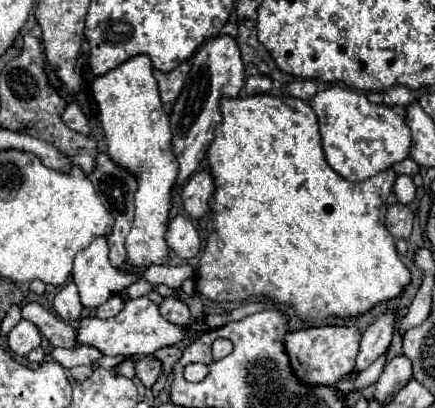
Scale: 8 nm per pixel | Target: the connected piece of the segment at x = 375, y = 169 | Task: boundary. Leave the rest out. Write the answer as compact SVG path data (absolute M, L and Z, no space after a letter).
M337 85L317 93L311 99L311 107L319 119L327 163L341 177L349 181L365 181L409 157L411 131L405 123L403 107L371 105L363 93L355 93Z

